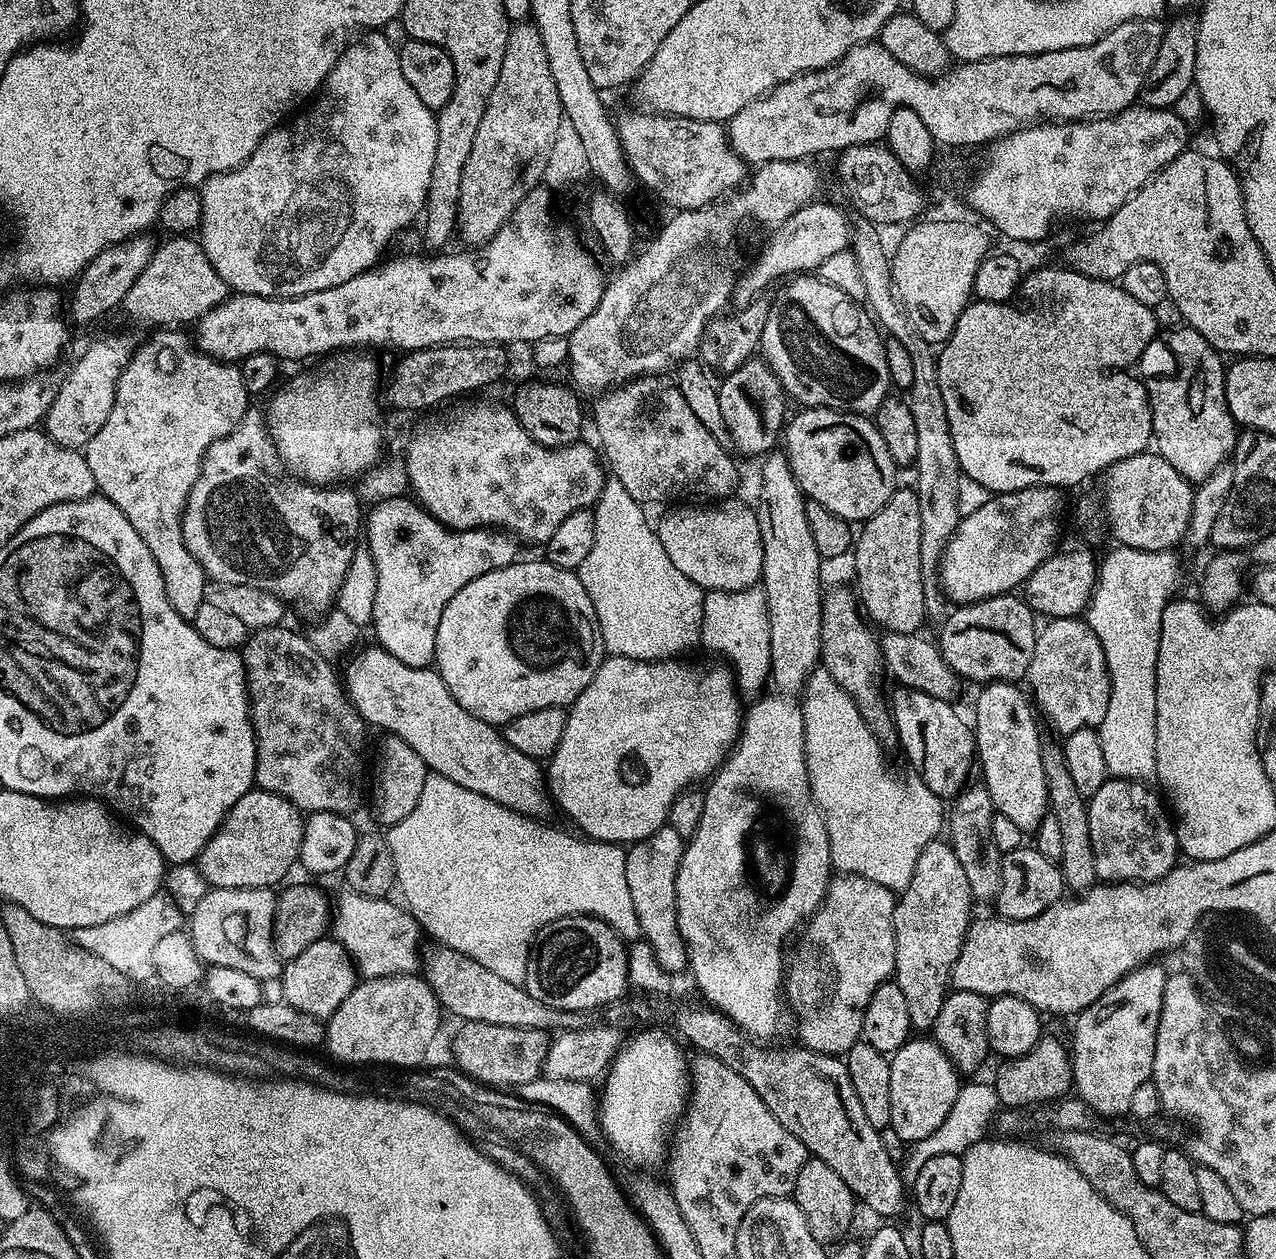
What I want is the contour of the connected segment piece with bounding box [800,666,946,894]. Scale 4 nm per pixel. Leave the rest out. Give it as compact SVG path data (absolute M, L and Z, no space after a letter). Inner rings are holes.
M823 666L816 667L804 683L800 709L804 719L810 790L828 831L833 869L840 874L870 878L870 882L878 882L878 886L886 886L897 894L903 892L914 874L918 854L922 854L922 850L926 850L928 843L937 839L945 827L945 801L927 788L919 776L912 774L909 780L903 780L888 769L884 761L885 745L873 734L870 726L866 726L850 694L834 682Z

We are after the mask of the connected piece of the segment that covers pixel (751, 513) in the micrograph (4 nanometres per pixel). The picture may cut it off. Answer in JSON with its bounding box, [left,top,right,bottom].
[656,498,762,592]

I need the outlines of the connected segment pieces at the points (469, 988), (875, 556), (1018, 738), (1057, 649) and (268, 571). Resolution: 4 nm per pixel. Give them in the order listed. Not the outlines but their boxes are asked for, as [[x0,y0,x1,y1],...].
[[424,946,587,1032],[854,487,926,635],[972,681,1050,834],[1026,616,1110,737],[182,406,362,618]]

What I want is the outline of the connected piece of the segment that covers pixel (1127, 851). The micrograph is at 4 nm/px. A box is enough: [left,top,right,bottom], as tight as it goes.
[1088,778,1181,884]

